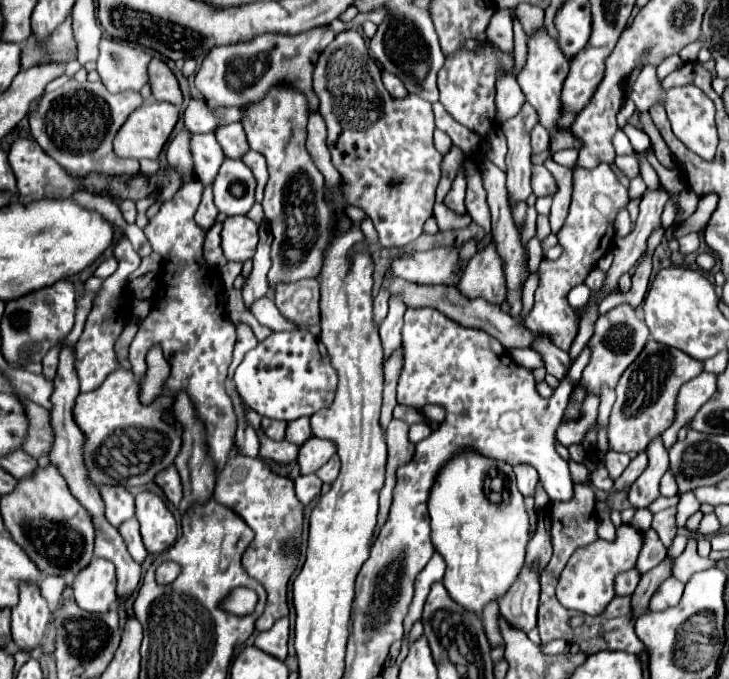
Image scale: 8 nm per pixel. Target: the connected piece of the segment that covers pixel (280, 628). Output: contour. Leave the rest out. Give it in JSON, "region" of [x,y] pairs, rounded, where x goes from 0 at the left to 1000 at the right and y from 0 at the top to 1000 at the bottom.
{"region":[[[384,910],[370,928],[357,931],[357,957],[365,963],[390,972],[395,966],[395,943],[398,943],[398,916],[395,910]]]}

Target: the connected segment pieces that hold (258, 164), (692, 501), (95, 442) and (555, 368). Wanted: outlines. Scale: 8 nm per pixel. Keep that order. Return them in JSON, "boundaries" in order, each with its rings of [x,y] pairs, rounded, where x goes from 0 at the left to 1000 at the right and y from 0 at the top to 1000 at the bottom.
{"boundaries":[[[[340,221],[329,236],[346,250],[346,256],[351,262],[351,297],[359,297],[359,283],[362,283],[362,274],[368,268],[365,236],[354,224],[348,224],[348,221]]],[[[949,725],[936,728],[936,730],[933,730],[933,739],[930,739],[930,754],[927,754],[927,778],[936,781],[938,772],[941,772],[941,766],[944,766],[952,754],[957,754],[957,748],[960,748],[960,739],[955,736],[955,730],[952,730]]],[[[170,542],[151,548],[137,571],[107,580],[102,619],[118,642],[112,672],[121,704],[132,716],[184,719],[203,713],[219,692],[233,686],[250,654],[250,630],[236,630],[222,622],[222,607],[233,595],[236,589],[230,583],[219,583],[219,589],[206,598],[192,595],[187,554]]],[[[735,495],[735,507],[730,507],[730,515],[735,515],[743,524],[746,542],[752,551],[763,554],[765,560],[771,560],[779,551],[779,542],[782,542],[779,518],[763,513],[757,507],[757,501],[752,501],[746,495]]]]}

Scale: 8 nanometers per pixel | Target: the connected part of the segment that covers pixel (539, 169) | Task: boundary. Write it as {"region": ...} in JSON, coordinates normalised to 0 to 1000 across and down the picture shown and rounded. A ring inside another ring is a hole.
{"region":[[[733,244],[733,250],[730,250],[730,283],[733,283],[733,289],[752,289],[752,286],[760,286],[763,280],[765,277],[763,277],[757,256],[746,244]]]}

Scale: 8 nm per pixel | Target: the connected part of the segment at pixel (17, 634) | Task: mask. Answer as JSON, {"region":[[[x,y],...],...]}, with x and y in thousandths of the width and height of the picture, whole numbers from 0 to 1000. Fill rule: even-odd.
{"region":[[[27,860],[27,887],[16,895],[16,943],[27,957],[44,960],[58,948],[63,922],[69,916],[69,895],[55,878],[49,860]]]}

